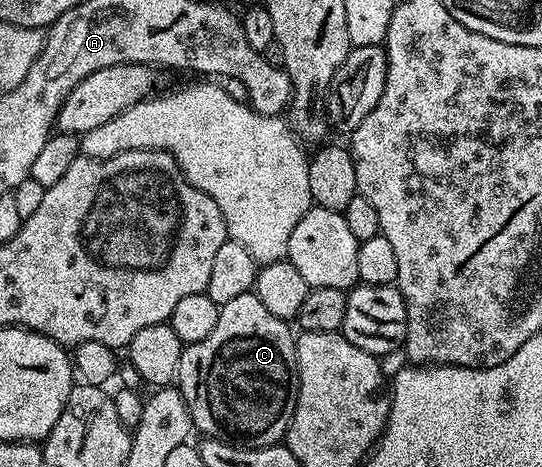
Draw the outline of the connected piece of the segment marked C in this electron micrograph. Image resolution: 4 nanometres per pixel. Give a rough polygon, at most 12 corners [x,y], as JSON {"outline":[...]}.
{"outline":[[248,291],[183,347],[203,437],[266,448],[298,397],[296,336]]}

